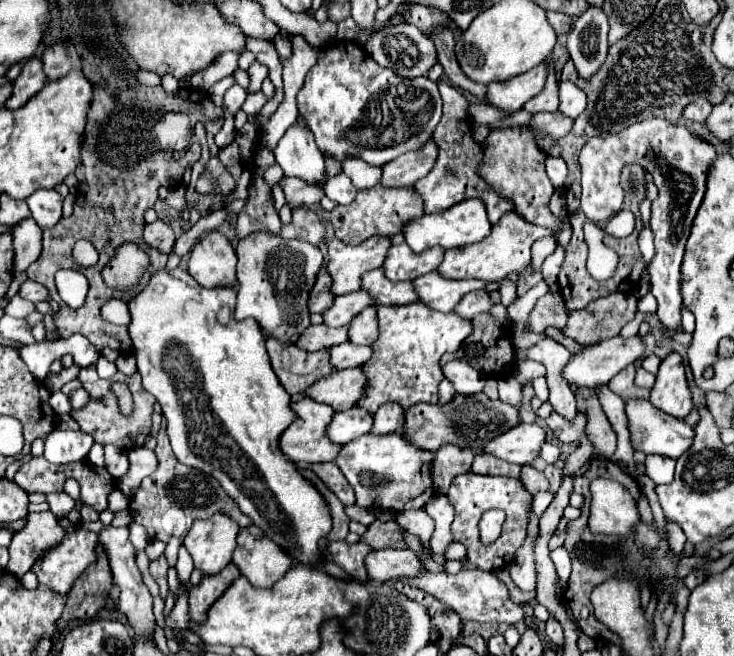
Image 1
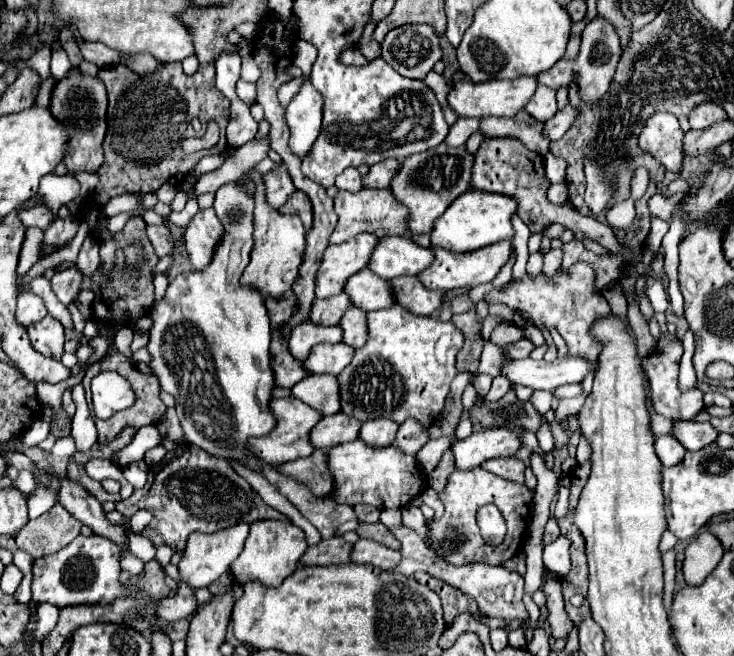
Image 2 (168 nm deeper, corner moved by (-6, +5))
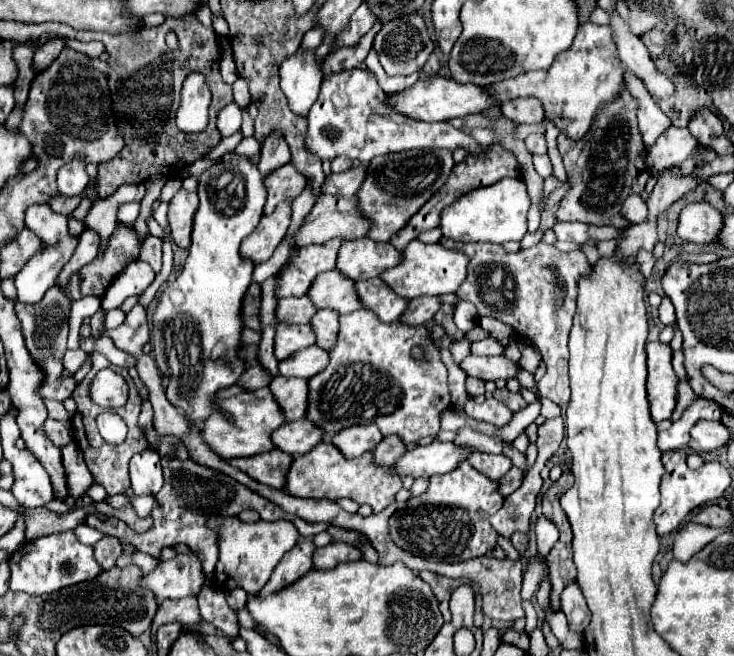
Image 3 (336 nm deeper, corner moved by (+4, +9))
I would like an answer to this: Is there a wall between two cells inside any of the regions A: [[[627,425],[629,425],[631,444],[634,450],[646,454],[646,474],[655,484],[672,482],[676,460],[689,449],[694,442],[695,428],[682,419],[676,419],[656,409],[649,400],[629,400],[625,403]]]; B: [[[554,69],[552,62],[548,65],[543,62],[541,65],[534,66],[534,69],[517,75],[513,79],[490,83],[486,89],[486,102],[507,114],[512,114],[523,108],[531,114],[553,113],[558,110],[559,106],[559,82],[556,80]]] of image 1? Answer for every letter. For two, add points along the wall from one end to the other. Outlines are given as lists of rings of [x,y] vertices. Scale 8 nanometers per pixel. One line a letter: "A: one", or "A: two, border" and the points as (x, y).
A: two, border (646, 455), (650, 453), (662, 454), (675, 460)
B: two, border (548, 65), (542, 88), (523, 107)

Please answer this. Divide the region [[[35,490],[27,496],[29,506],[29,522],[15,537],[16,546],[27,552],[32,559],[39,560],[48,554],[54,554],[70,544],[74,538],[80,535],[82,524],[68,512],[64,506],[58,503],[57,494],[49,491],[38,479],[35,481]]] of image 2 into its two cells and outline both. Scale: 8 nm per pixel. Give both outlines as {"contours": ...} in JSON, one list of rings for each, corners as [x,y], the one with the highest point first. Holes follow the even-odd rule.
{"contours":[[[[38,479],[35,481],[35,490],[27,496],[29,506],[29,520],[36,519],[41,514],[48,512],[58,503],[57,494],[49,491]]],[[[57,503],[33,520],[29,520],[15,537],[16,546],[27,552],[32,559],[39,560],[54,554],[70,544],[80,535],[82,524]]]]}

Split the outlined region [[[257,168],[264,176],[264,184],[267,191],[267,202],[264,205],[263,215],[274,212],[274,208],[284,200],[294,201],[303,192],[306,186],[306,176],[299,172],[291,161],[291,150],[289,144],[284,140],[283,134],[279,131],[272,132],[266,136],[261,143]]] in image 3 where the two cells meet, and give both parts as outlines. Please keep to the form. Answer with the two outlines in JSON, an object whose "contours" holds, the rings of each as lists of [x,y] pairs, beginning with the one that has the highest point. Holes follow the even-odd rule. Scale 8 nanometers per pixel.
{"contours":[[[[279,131],[268,134],[261,143],[259,160],[256,162],[258,170],[265,177],[288,162],[291,162],[291,150],[283,134]]],[[[292,161],[267,174],[264,177],[267,202],[264,205],[263,215],[273,213],[274,208],[284,200],[294,201],[303,192],[307,180],[306,176],[295,168]]]]}

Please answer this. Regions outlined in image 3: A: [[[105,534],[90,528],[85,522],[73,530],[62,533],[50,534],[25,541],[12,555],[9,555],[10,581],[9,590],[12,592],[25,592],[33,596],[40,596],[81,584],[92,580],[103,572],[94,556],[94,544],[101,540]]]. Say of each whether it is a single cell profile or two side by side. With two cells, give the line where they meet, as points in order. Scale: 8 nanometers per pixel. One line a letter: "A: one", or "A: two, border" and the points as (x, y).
A: two, border (73, 530), (73, 534), (80, 542), (93, 546)

